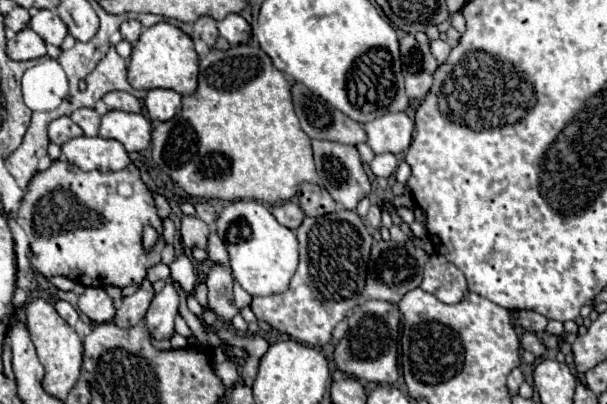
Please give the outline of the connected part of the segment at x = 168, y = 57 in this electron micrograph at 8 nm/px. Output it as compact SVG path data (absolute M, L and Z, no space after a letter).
M158 22L152 28L144 28L140 40L132 48L128 62L128 82L138 90L170 88L182 96L196 92L198 54L194 50L192 38L168 22Z

